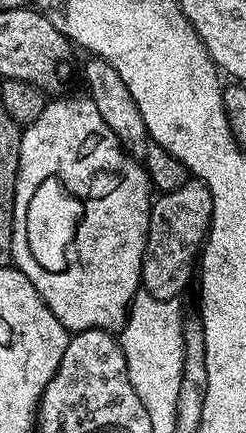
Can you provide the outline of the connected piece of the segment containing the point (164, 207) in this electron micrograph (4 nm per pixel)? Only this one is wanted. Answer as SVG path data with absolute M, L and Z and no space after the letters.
M190 180L181 188L175 188L175 192L166 194L158 193L152 199L149 208L149 231L147 232L147 244L145 255L141 265L141 284L143 289L155 296L155 300L167 300L168 302L180 299L181 293L189 286L189 281L194 281L195 267L199 262L199 255L203 249L203 243L209 233L213 220L213 197L211 192L200 180Z

